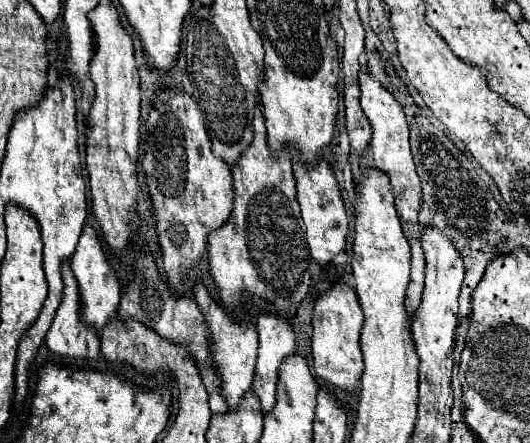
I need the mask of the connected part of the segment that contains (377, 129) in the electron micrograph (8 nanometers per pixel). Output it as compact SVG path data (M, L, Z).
M359 72L359 88L361 88L361 108L365 112L365 116L371 122L371 152L375 158L375 168L383 170L393 186L393 194L395 194L395 208L401 220L401 228L403 234L409 240L411 246L411 284L407 288L407 312L413 316L413 312L419 306L421 294L423 294L423 270L425 270L425 258L423 258L423 250L419 244L419 236L421 236L421 226L417 220L419 214L419 206L421 206L421 186L419 186L419 178L415 172L415 164L413 164L413 156L409 150L409 128L405 122L405 112L401 108L401 104L385 90L385 86L371 76L369 72Z

